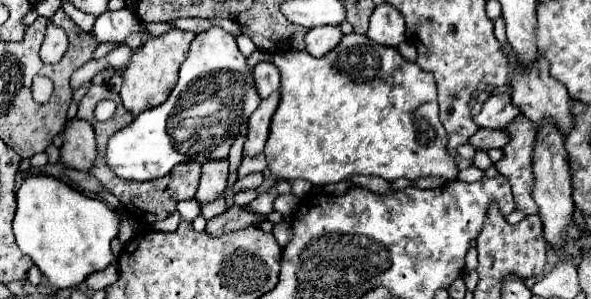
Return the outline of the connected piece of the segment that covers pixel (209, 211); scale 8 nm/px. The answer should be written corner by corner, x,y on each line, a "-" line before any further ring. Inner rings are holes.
220,197
220,199
216,199
214,203
204,205
204,207
202,207
202,211
200,211
200,215
202,215
202,217
206,217
206,219
210,219
210,217
214,217
214,215
224,213
224,209
226,209
226,201

